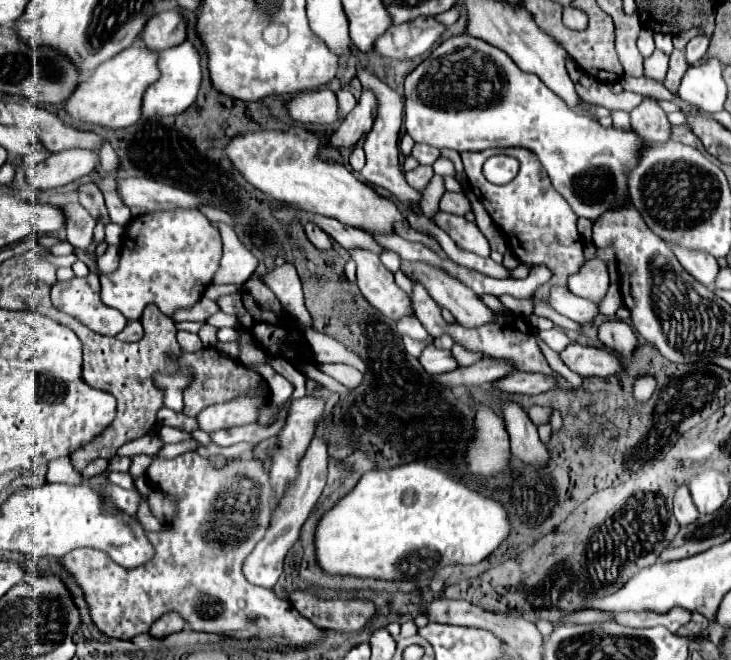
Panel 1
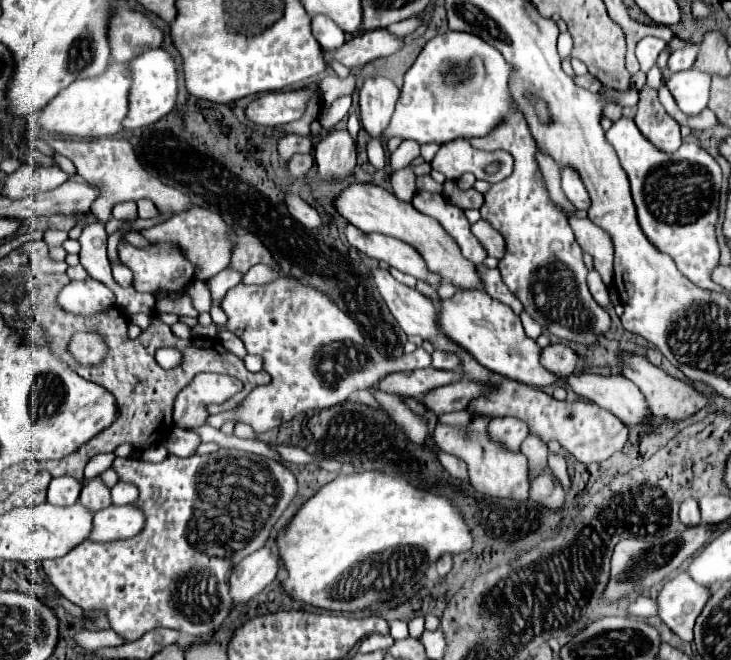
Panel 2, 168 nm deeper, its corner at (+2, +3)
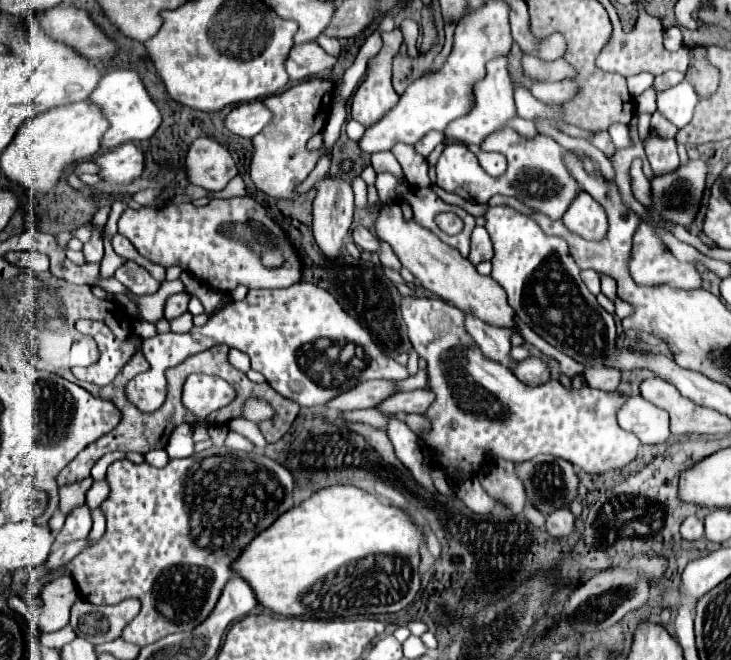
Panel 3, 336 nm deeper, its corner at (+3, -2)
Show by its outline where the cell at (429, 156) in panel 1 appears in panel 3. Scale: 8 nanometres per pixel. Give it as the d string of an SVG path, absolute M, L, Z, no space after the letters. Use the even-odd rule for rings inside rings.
M378 174L378 178L376 178L376 190L378 190L378 196L380 196L382 202L390 204L390 202L396 200L396 192L394 192L396 182L398 182L398 178L392 176L392 174Z

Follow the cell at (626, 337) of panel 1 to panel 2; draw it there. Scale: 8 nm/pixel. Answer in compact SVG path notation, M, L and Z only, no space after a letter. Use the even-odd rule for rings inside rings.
M621 351L619 353L619 365L621 365L621 375L629 381L633 381L641 393L645 395L645 401L649 405L649 409L657 415L665 415L669 419L683 419L695 411L699 411L701 407L707 405L707 399L703 395L699 395L695 389L691 389L689 385L681 383L679 379L667 375L663 369L655 367L653 363L649 363L645 357L635 355L631 351Z

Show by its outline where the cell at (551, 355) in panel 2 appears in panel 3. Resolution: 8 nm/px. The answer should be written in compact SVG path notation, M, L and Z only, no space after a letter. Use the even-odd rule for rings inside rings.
M524 358L516 362L514 376L528 386L540 386L548 382L548 366L540 358Z

